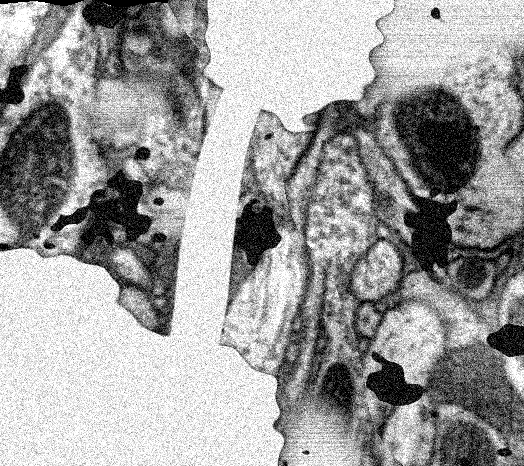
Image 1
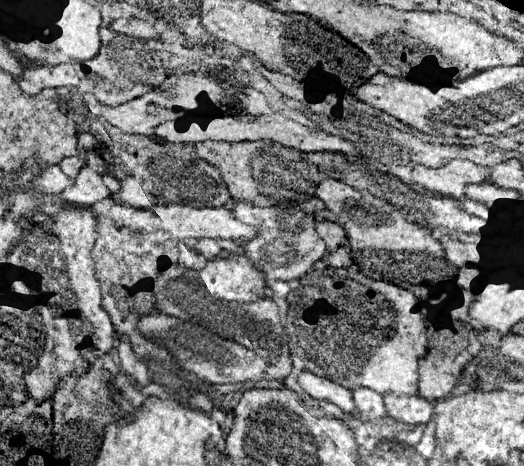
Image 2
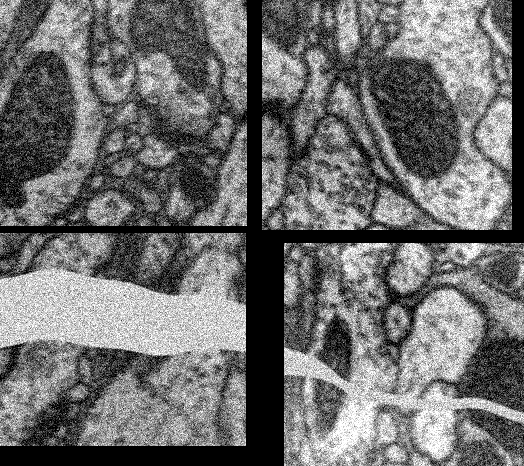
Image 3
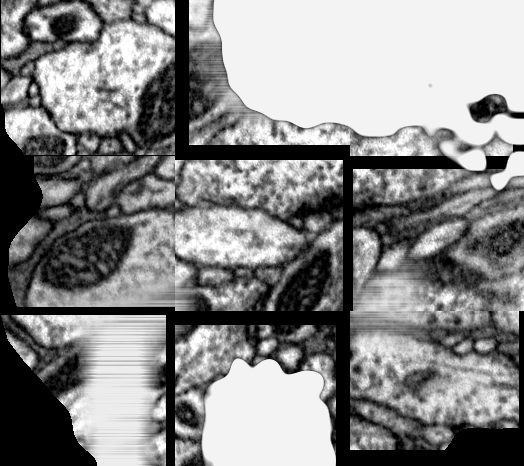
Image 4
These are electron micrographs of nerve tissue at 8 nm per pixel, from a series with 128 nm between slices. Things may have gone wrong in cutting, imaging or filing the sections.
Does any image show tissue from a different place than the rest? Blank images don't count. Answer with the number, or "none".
2

